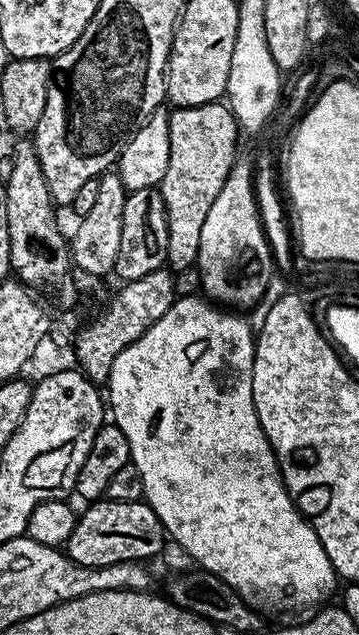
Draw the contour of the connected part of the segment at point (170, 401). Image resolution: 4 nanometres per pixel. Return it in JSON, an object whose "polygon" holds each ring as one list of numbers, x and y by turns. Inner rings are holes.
{"polygon":[[175,298,168,313,164,313,160,321,153,323,139,339,132,341,132,345,128,345,120,353,120,357,116,357,116,361,112,361,108,380,109,414,110,411,114,414,111,415,112,422,124,433,124,437,128,437,130,462,139,470,140,479,143,481,144,501,162,522,165,534,178,541,191,554,193,562,201,570,210,571,223,579,247,605,259,612,279,611,282,615,288,614,289,611,309,612,327,602,325,599,334,591,336,572,330,564,328,553,324,553,324,545,320,545,314,528,310,526,306,516,299,513,290,499,290,494,286,492,282,472,278,470,278,459,274,456,274,451,270,448,270,442,266,440,266,434,258,420,252,397,255,332,251,330,245,318,241,319,238,316,241,314,230,309,219,309,213,302,202,299]]}

